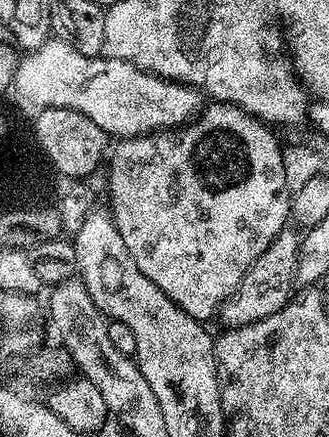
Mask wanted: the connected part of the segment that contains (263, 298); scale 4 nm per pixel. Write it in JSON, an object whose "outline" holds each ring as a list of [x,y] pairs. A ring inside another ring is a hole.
{"outline":[[[285,228],[282,232],[271,242],[268,250],[264,252],[256,260],[256,262],[246,272],[244,278],[241,280],[240,286],[237,287],[233,295],[231,295],[218,309],[217,319],[221,322],[222,328],[229,330],[232,328],[239,328],[242,325],[250,325],[252,322],[261,320],[262,318],[271,317],[272,314],[278,313],[283,306],[288,304],[292,298],[296,284],[296,272],[298,256],[300,254],[301,237],[299,233],[296,234],[292,228]]]}

